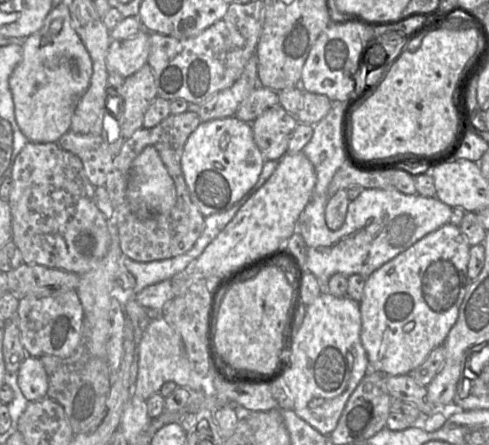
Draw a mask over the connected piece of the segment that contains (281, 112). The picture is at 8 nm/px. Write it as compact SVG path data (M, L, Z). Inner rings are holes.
M280 104L265 110L252 123L254 140L266 160L279 161L288 151L288 143L298 120Z

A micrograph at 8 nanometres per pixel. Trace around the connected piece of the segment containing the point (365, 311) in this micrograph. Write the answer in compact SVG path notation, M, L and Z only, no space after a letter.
M447 223L366 278L359 302L360 338L371 370L384 375L407 375L433 349L443 345L472 281L467 275L470 247L459 227Z

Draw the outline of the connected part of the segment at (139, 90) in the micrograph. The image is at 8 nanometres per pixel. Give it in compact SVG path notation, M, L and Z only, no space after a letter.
M149 64L125 78L121 96L123 110L120 111L119 122L122 136L126 140L143 127L145 113L158 96L155 77Z

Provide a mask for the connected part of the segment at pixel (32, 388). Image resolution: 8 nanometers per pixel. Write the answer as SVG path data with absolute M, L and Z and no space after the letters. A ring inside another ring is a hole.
M25 357L16 373L16 381L28 402L47 397L48 377L39 357Z

